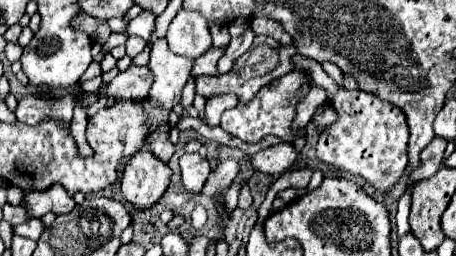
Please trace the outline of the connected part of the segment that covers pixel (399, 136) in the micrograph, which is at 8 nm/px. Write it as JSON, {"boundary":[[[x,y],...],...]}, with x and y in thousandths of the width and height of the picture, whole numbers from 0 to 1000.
{"boundary":[[[673,223],[673,246],[682,246],[686,316],[717,355],[717,379],[726,387],[743,449],[743,473],[730,480],[713,520],[700,527],[700,551],[691,566],[695,613],[708,637],[735,645],[748,668],[765,668],[774,684],[796,691],[818,730],[827,730],[836,754],[844,754],[875,707],[875,691],[884,684],[893,652],[897,496],[893,496],[888,441],[875,434],[871,410],[840,395],[814,363],[752,348],[708,277],[704,246],[678,223]]]}

